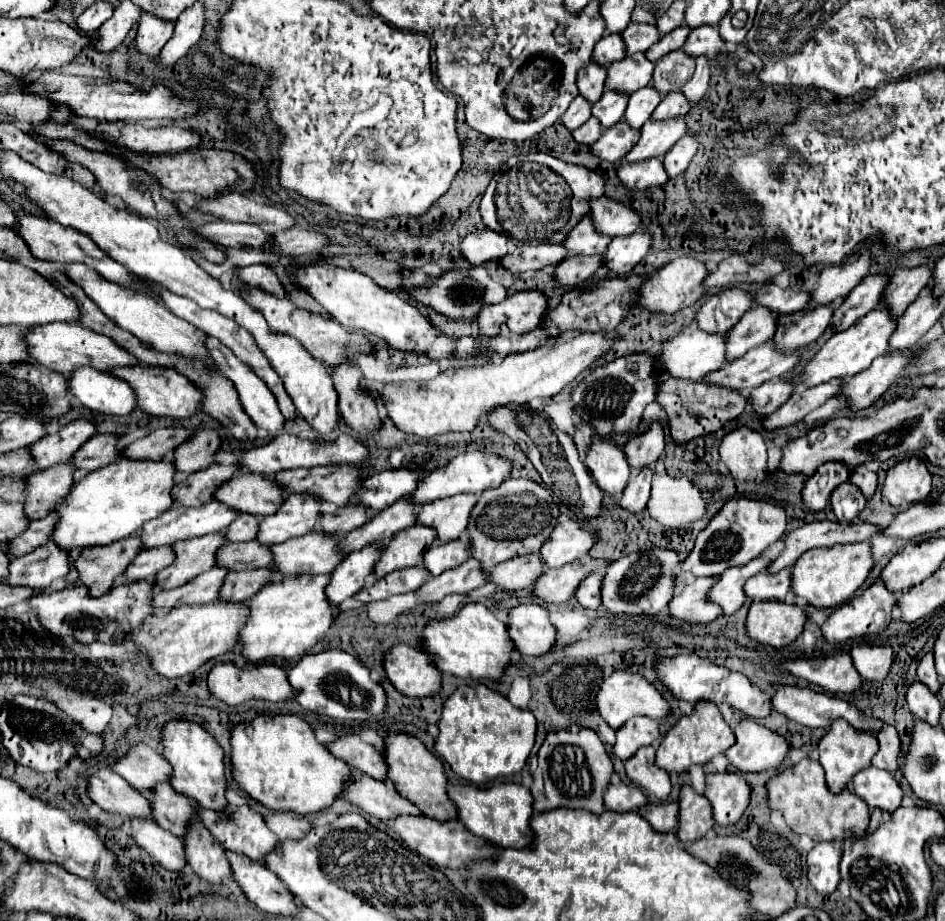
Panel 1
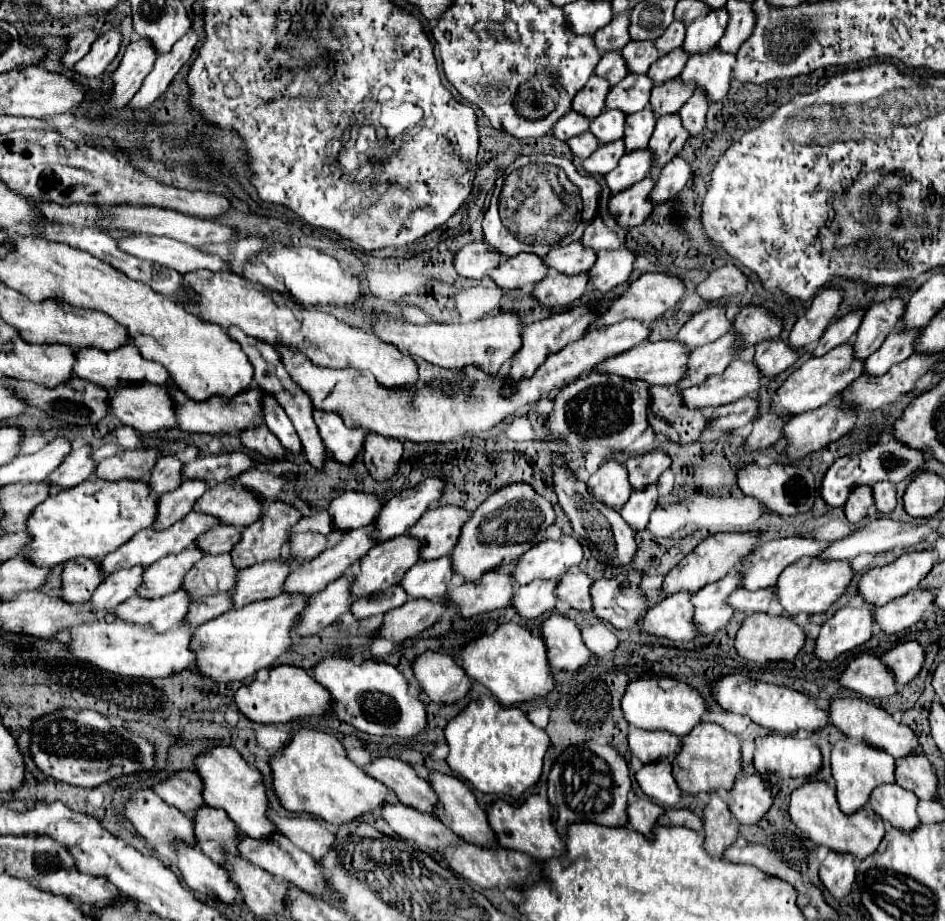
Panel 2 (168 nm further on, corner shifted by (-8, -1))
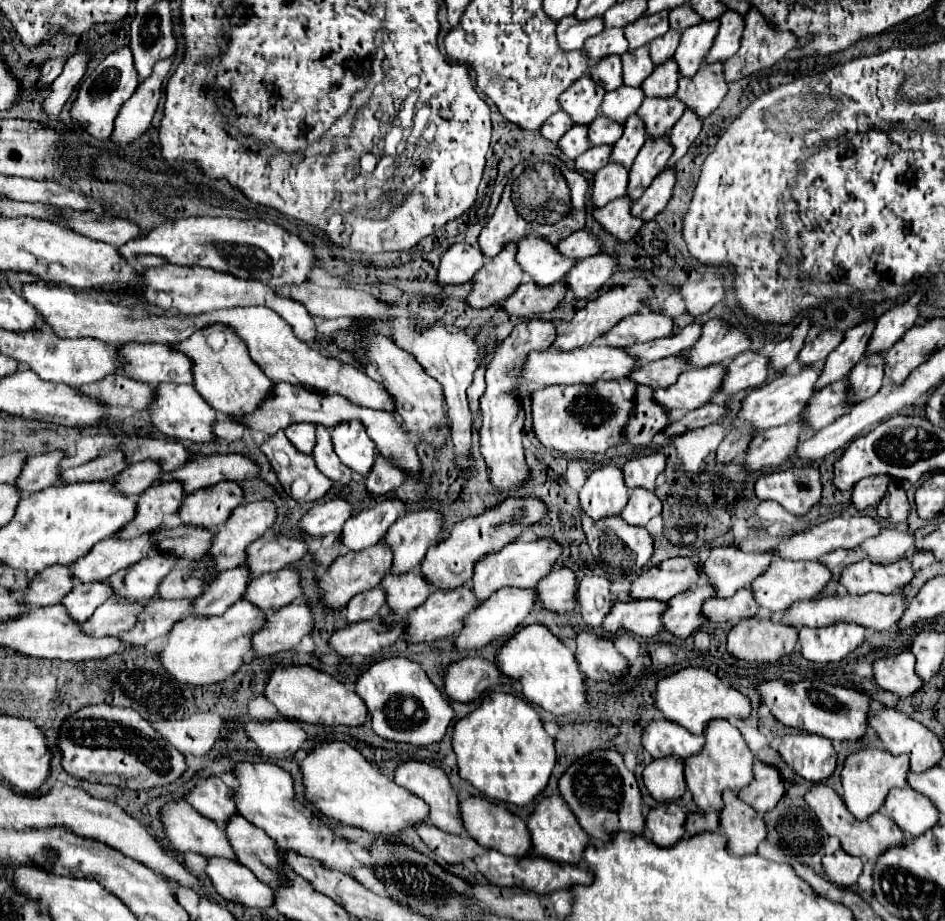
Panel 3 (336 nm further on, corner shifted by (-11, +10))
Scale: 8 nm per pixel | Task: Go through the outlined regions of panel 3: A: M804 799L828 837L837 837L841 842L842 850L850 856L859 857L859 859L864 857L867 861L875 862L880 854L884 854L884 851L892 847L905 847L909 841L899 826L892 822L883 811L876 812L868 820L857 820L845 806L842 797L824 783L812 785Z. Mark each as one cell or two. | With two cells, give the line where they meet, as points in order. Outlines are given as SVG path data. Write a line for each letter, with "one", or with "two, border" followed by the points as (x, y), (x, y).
A: one

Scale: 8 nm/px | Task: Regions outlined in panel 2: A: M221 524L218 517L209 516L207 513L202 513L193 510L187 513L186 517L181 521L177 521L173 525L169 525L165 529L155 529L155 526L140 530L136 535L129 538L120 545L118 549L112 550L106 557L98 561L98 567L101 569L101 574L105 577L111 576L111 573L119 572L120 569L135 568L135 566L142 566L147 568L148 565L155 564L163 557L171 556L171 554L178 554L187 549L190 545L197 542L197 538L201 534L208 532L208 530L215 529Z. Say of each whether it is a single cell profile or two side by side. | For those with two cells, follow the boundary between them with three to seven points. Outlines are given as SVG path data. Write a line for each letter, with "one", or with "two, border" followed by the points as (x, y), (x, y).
A: one

